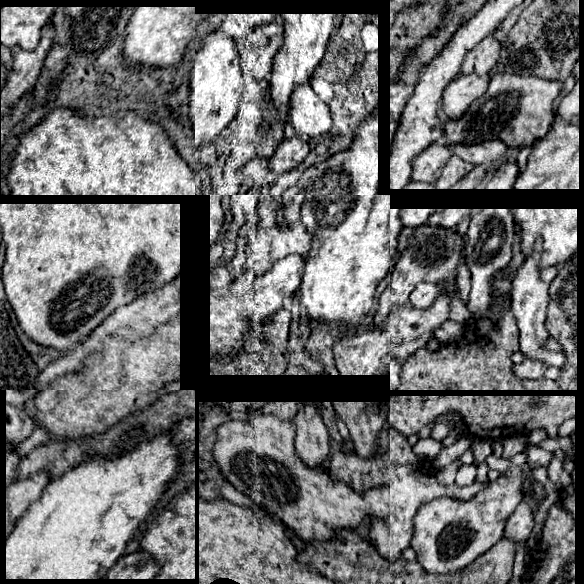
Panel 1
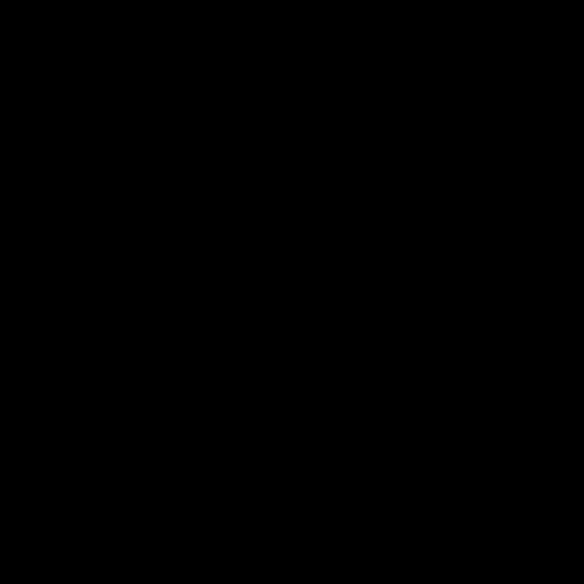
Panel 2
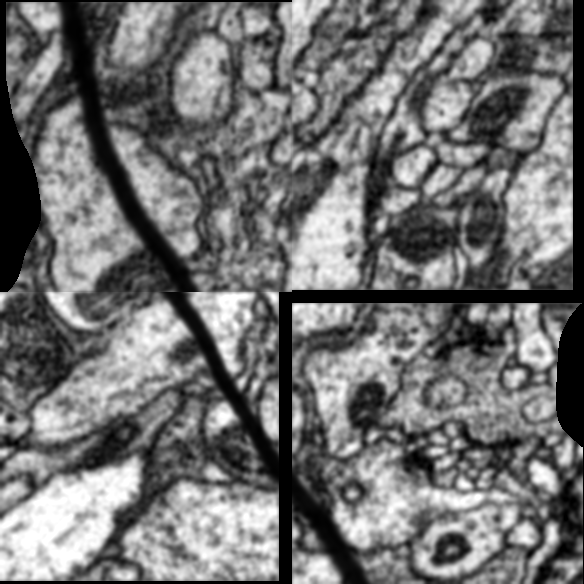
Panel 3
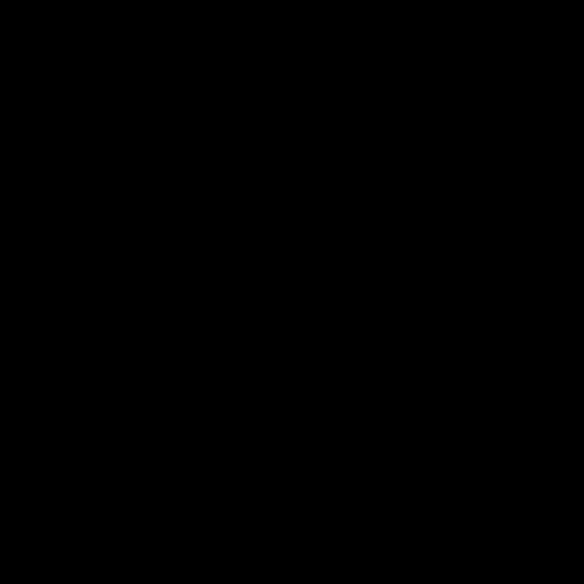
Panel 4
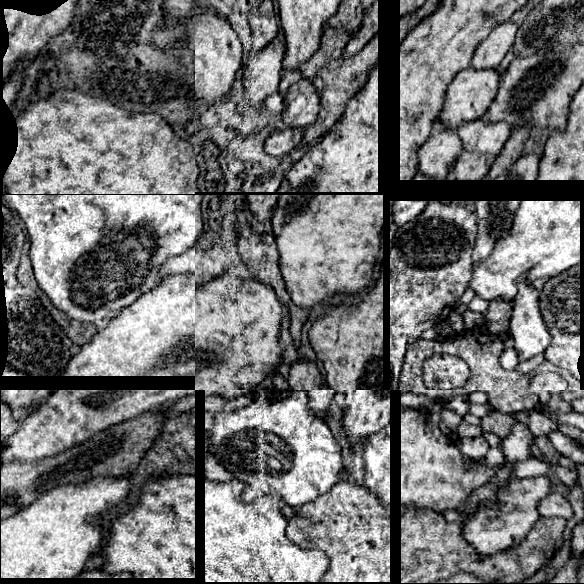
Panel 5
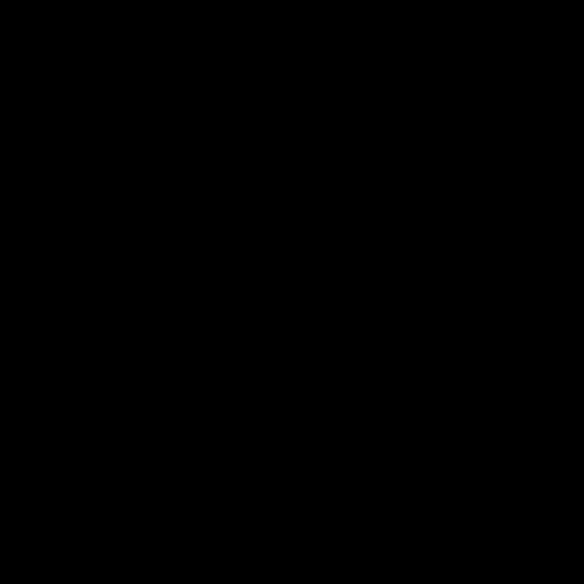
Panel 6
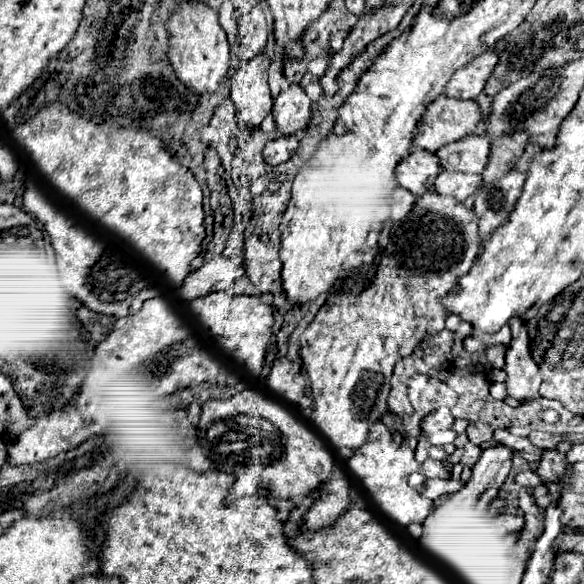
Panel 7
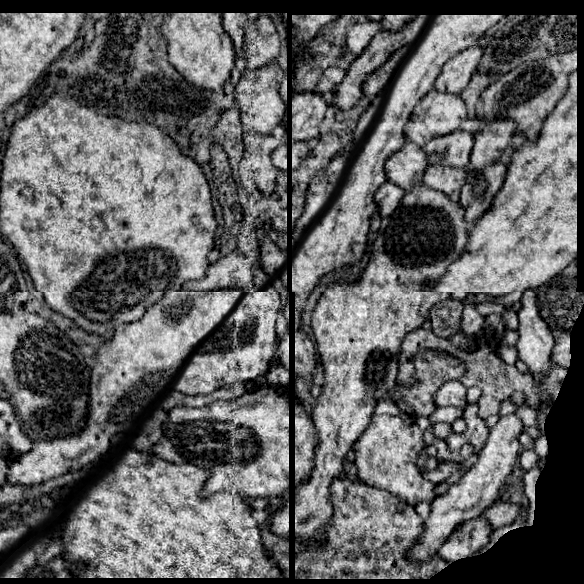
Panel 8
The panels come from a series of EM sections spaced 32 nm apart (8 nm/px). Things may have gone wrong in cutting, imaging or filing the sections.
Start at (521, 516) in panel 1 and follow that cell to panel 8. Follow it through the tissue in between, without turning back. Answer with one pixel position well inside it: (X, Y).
(502, 514)

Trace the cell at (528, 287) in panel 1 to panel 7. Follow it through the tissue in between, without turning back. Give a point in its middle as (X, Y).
(523, 377)

